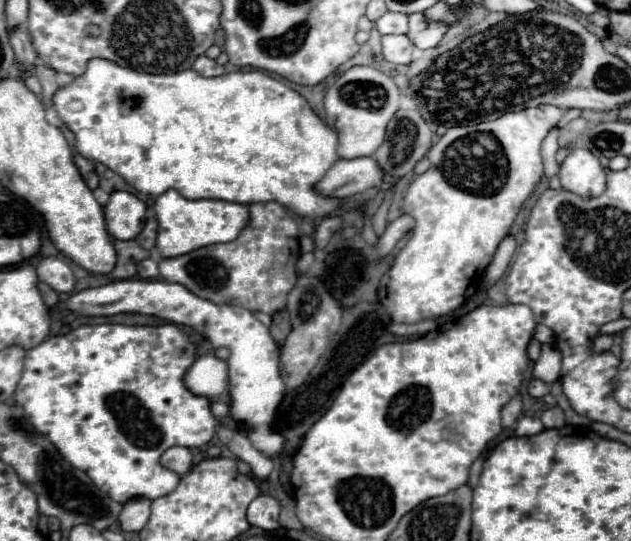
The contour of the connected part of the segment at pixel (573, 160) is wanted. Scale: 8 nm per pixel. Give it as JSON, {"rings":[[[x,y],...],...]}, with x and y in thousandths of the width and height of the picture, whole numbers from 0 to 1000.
{"rings":[[[908,275],[886,309],[889,346],[921,360],[924,368],[946,364],[959,353],[959,316],[949,294],[933,275]]]}

